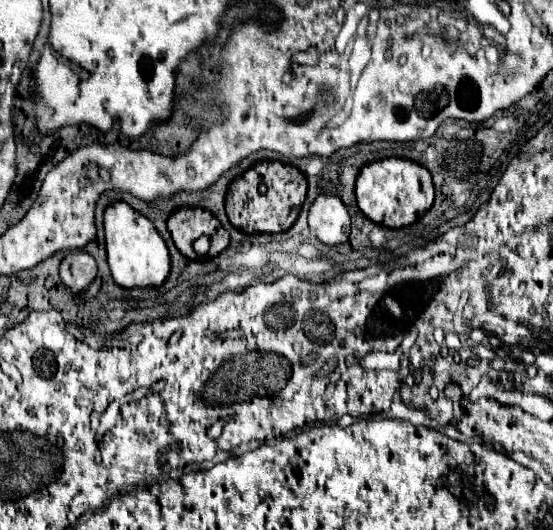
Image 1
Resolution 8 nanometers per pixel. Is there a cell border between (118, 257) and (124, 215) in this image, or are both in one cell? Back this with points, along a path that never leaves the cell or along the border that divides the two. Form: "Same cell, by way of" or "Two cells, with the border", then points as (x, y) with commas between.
Same cell, by way of (119, 237)

